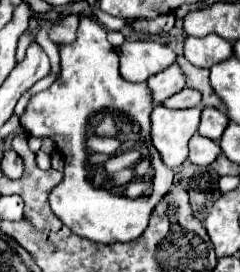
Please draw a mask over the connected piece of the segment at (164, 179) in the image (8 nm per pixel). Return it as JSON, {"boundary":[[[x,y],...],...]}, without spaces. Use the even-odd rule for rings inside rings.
{"boundary":[[[80,18],[76,40],[72,44],[60,44],[60,68],[62,70],[56,82],[44,92],[34,94],[24,114],[20,116],[20,126],[28,134],[42,134],[54,140],[56,150],[62,154],[66,164],[64,178],[62,178],[64,188],[56,186],[50,192],[50,208],[72,232],[76,232],[82,238],[104,242],[104,244],[136,240],[146,230],[154,206],[158,206],[160,198],[164,198],[164,194],[172,190],[174,172],[166,168],[158,152],[152,150],[150,196],[132,200],[122,194],[114,194],[106,188],[98,188],[92,184],[88,176],[88,148],[86,148],[84,128],[90,116],[110,110],[114,114],[126,116],[132,124],[140,126],[142,138],[148,138],[150,112],[154,108],[150,102],[152,100],[150,90],[146,84],[132,84],[122,80],[118,72],[118,54],[106,40],[106,30],[92,18]]]}

